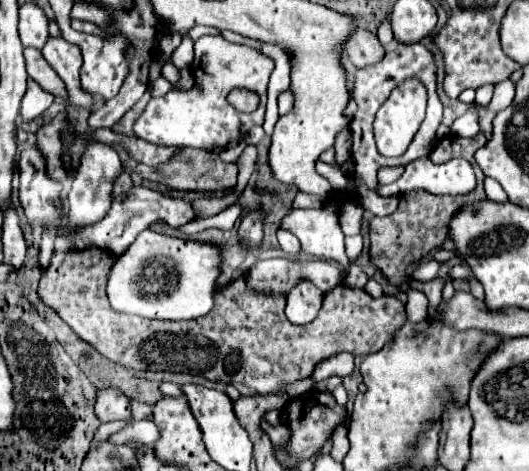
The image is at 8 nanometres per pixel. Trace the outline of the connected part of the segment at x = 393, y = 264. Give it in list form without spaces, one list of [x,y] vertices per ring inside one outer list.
[[[478,182],[478,188],[470,196],[462,198],[438,198],[430,196],[428,192],[406,192],[400,196],[400,204],[394,214],[384,218],[372,218],[370,220],[370,262],[382,270],[382,274],[388,278],[388,282],[396,288],[402,286],[402,282],[410,282],[412,278],[406,278],[406,266],[412,262],[420,262],[424,256],[428,256],[432,250],[440,248],[450,238],[450,222],[452,218],[466,206],[476,206],[486,200],[484,184]]]

